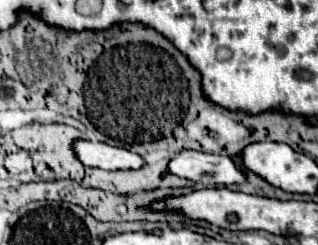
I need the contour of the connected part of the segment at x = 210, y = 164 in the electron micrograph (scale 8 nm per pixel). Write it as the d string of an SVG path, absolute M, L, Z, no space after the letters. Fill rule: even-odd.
M182 150L170 160L168 168L176 176L202 184L204 188L238 186L246 182L246 172L234 162L234 158L208 152Z

